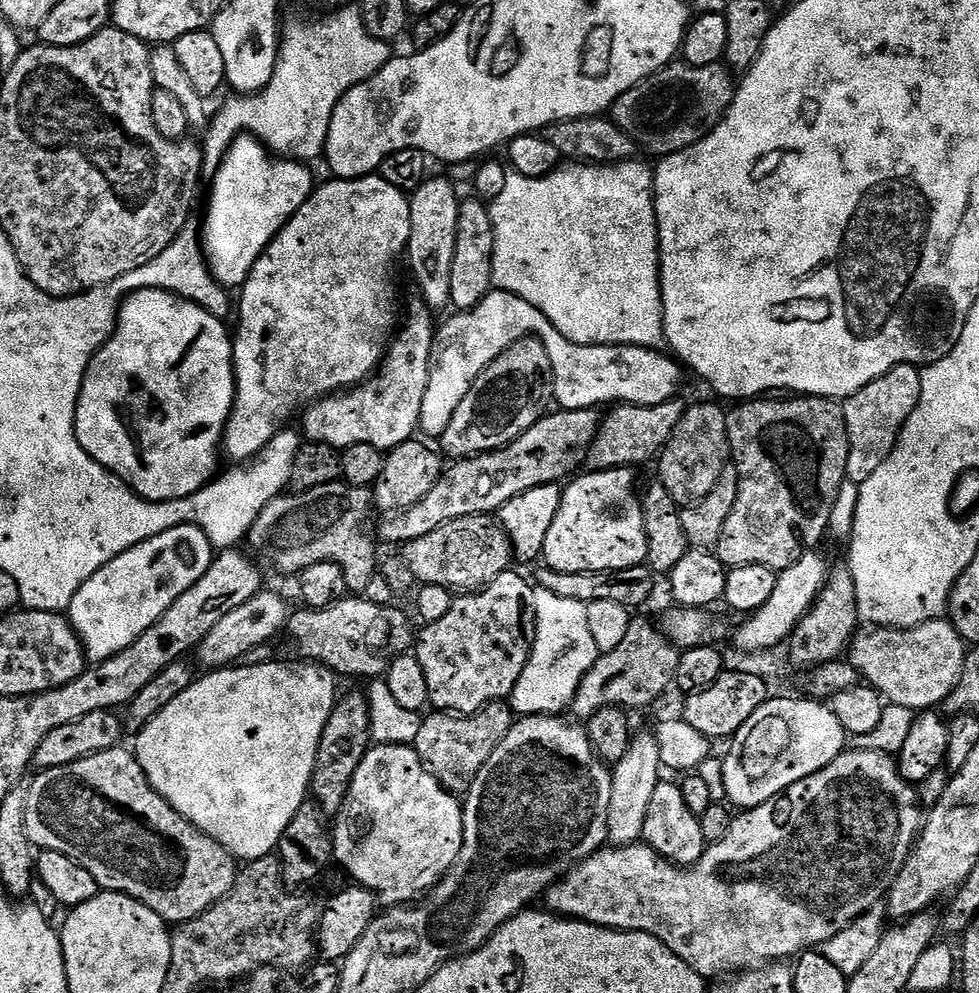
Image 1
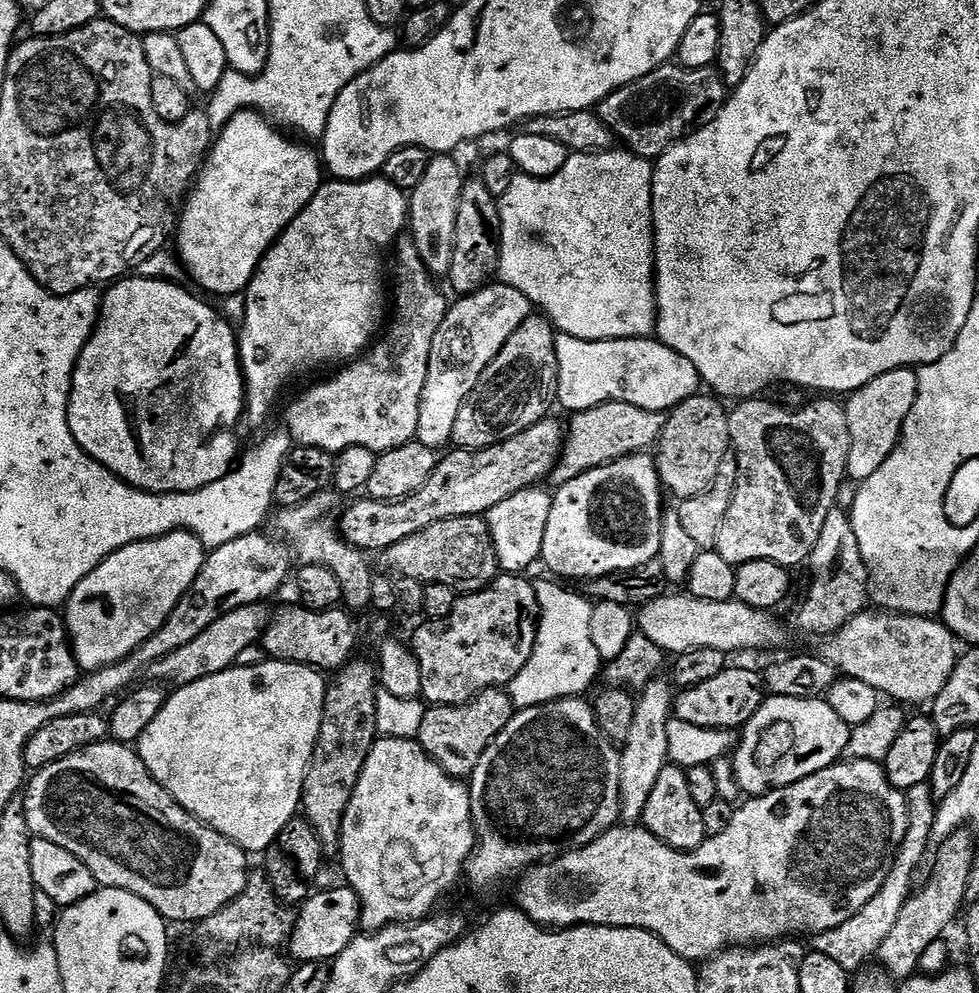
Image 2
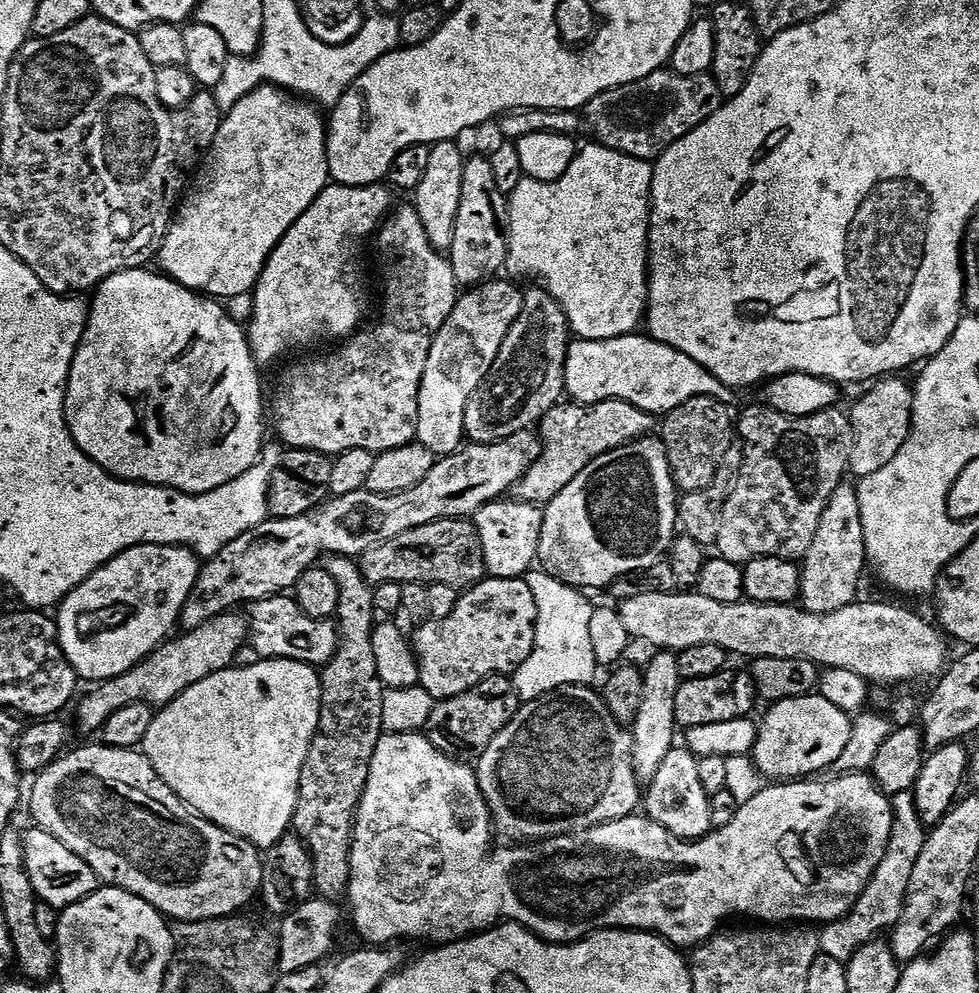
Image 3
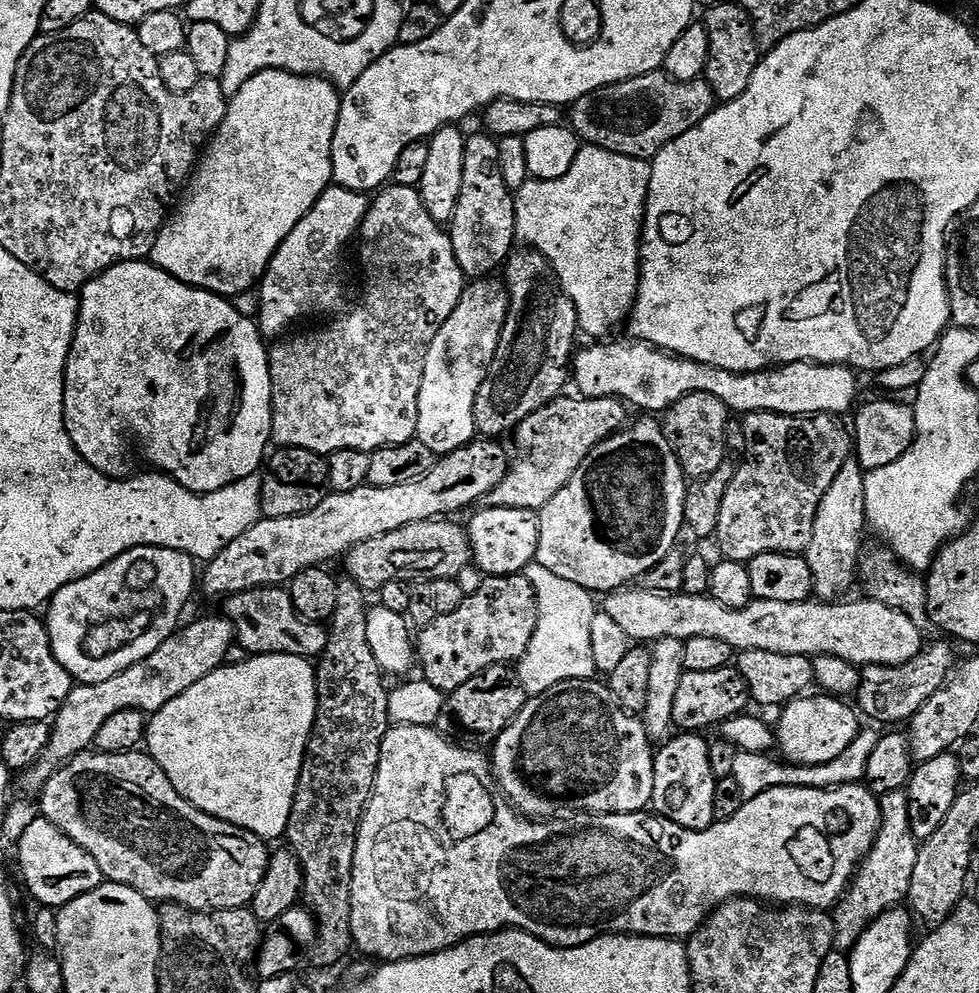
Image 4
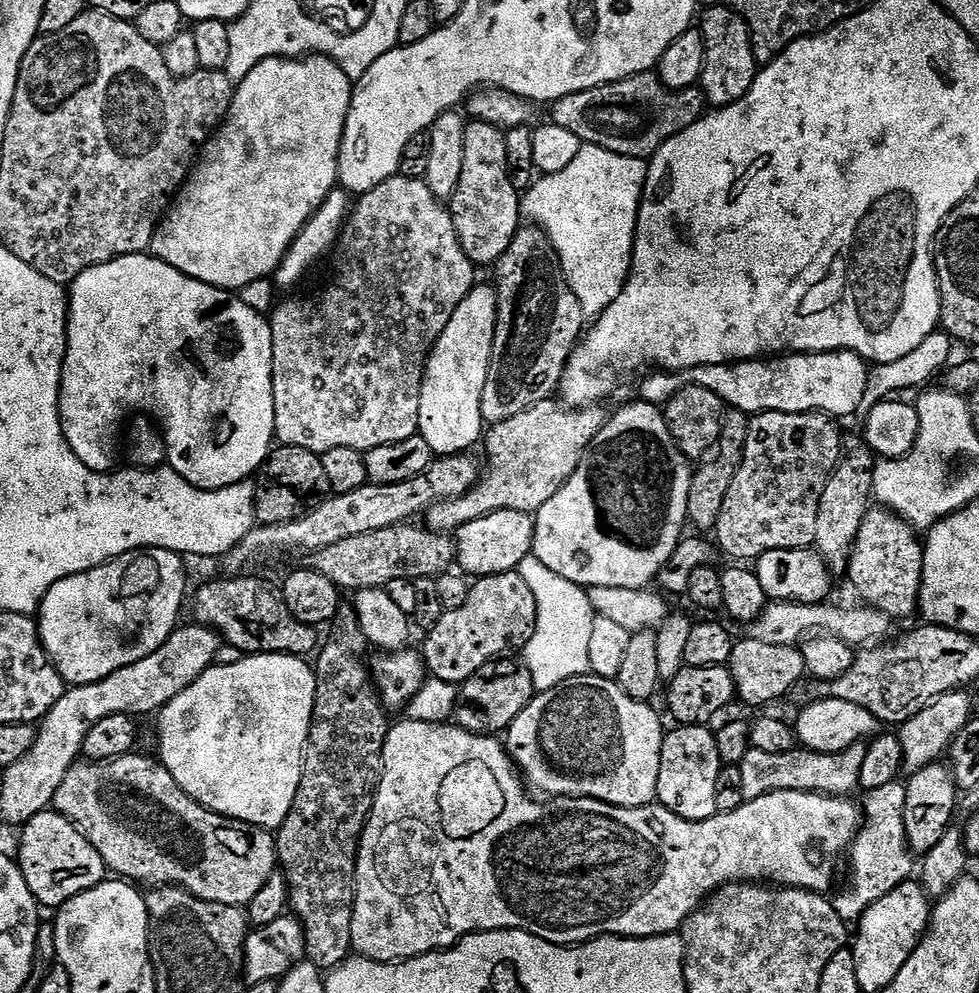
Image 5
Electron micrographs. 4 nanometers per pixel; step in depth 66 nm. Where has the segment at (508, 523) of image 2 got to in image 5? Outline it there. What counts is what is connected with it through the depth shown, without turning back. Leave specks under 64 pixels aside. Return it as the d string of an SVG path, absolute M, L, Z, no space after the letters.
M498 510L474 522L466 522L466 526L462 526L454 534L456 560L458 568L459 564L461 568L459 571L472 578L517 571L531 553L535 529L533 517L518 510Z

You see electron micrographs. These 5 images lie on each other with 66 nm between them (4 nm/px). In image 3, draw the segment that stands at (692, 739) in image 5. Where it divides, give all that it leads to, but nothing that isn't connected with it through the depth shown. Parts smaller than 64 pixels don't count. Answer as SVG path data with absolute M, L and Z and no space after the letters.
M673 746L670 754L662 758L662 766L658 766L658 774L647 785L646 795L642 804L646 809L649 820L658 822L670 834L680 840L703 840L709 832L713 831L710 822L710 797L706 794L702 778L698 778L699 759L693 752L684 746Z

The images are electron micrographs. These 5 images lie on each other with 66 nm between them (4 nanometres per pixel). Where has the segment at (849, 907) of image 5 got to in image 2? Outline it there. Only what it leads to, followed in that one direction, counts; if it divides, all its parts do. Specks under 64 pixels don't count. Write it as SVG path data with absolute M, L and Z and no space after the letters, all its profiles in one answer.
M927 783L922 786L914 786L906 795L908 798L908 829L902 838L900 849L896 852L890 874L886 874L886 882L882 882L882 890L878 890L878 894L874 894L874 898L870 898L870 902L866 902L866 906L862 906L862 910L858 910L858 914L854 914L854 918L850 918L850 922L842 922L842 926L838 926L834 930L811 937L811 951L826 954L826 958L838 962L838 966L842 966L842 970L846 970L850 974L860 972L867 965L864 963L871 956L873 959L879 953L882 942L886 942L890 930L894 930L894 926L898 922L898 914L902 914L902 910L914 890L912 878L928 850L928 844L933 843L932 831L936 821L938 801L932 795L932 785Z

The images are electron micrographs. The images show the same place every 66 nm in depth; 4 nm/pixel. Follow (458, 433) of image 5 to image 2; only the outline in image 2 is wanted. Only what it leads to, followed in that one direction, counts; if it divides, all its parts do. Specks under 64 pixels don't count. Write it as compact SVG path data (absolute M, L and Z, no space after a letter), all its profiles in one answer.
M489 282L477 292L461 295L457 300L460 301L449 307L442 326L438 326L438 334L434 334L426 386L418 410L416 439L437 450L447 449L452 444L454 422L458 422L458 410L465 398L474 390L486 366L490 366L502 346L506 346L510 334L534 312L526 294L503 282Z

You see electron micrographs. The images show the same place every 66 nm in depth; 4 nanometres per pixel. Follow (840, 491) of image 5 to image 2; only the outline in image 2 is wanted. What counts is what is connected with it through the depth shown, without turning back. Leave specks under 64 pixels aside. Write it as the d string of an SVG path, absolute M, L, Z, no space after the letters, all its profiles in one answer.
M834 510L828 515L812 555L806 561L806 568L812 571L812 581L808 584L808 601L801 606L796 624L808 636L831 636L870 604L868 571L862 562L858 534L854 534L851 515L840 511L844 510Z

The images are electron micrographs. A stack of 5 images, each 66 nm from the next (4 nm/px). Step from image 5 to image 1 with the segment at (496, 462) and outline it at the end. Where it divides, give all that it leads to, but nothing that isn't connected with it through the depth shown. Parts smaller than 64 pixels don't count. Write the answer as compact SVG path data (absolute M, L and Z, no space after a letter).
M680 398L667 400L653 408L637 404L613 407L609 411L612 413L601 419L600 429L586 450L587 467L593 472L605 472L611 468L632 468L647 460L655 461L663 452L670 434L674 434L674 426L682 422L685 407L685 401L680 401Z

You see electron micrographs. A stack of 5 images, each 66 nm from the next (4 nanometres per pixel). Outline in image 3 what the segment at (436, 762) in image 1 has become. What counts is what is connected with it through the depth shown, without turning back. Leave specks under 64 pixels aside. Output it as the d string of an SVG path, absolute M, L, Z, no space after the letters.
M487 676L478 686L466 690L466 694L437 702L428 719L426 735L434 747L452 760L479 761L486 746L514 718L521 703L516 685L508 676Z

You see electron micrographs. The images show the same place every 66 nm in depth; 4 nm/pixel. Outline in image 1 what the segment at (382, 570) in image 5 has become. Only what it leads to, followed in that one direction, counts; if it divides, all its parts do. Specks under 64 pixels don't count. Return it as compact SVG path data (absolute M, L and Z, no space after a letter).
M492 514L446 522L438 526L438 530L430 530L430 534L423 538L414 538L409 544L403 545L402 557L414 580L421 585L433 584L464 594L485 588L514 564L510 538L499 519Z

